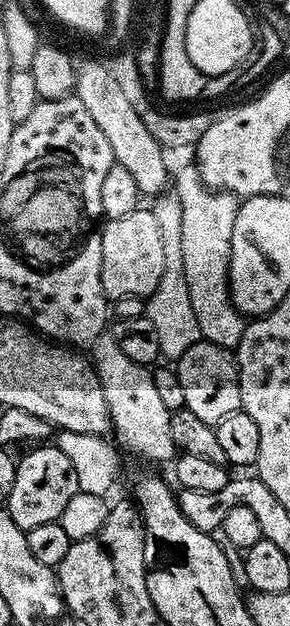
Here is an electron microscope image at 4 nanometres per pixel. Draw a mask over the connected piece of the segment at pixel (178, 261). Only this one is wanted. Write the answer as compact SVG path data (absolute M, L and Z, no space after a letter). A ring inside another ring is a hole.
M164 193L154 198L151 208L158 220L163 240L164 267L159 287L146 302L146 316L151 319L158 332L162 356L166 360L169 358L169 361L176 361L202 338L195 320L195 311L191 309L190 292L183 271L183 207L175 193Z

